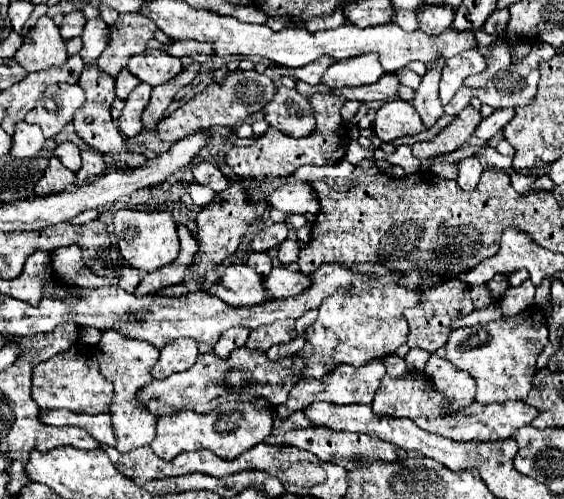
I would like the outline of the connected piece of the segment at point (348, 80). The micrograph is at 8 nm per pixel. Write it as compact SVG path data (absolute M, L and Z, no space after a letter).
M357 55L353 59L335 61L325 75L321 77L321 85L327 91L343 89L343 87L359 87L375 83L383 75L383 67L377 61L377 55Z

